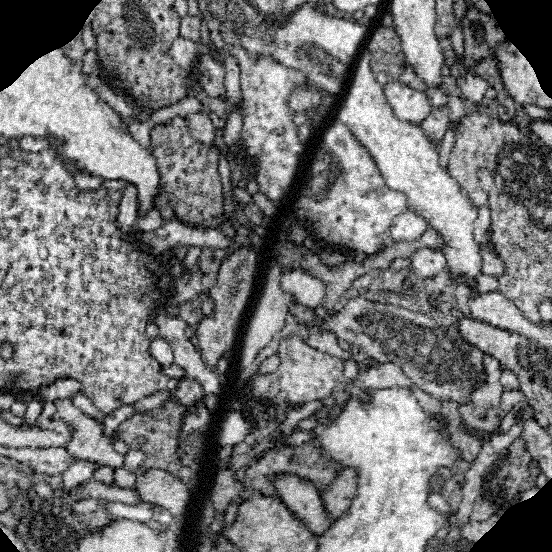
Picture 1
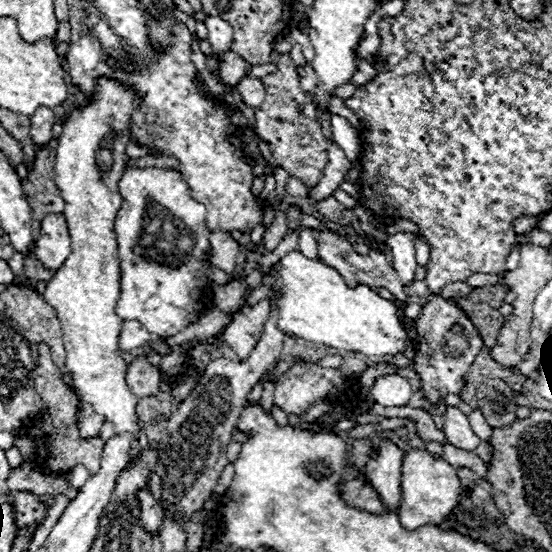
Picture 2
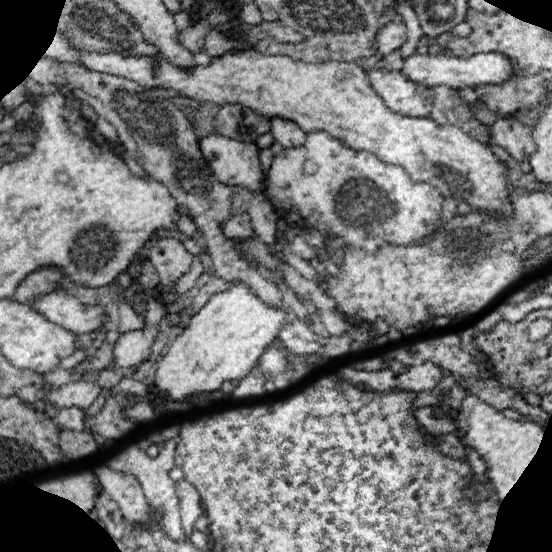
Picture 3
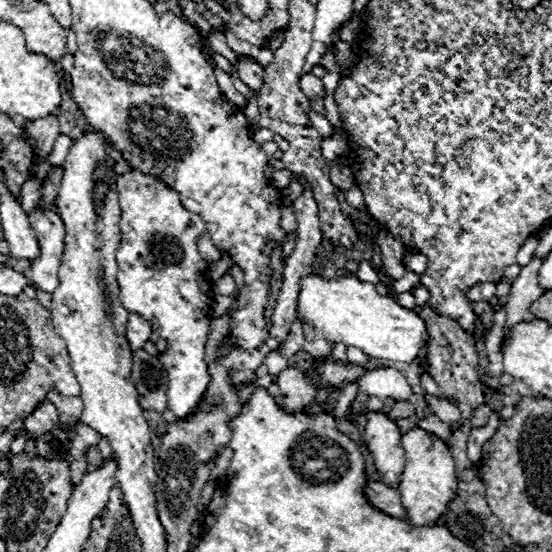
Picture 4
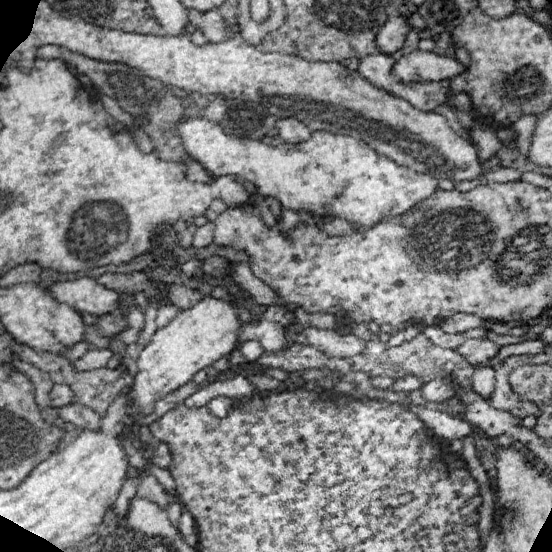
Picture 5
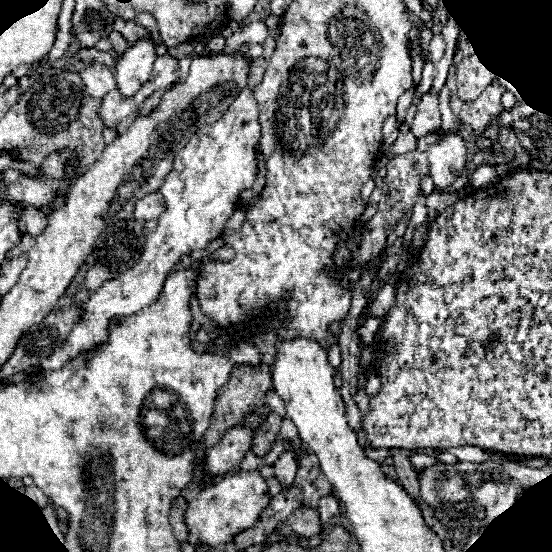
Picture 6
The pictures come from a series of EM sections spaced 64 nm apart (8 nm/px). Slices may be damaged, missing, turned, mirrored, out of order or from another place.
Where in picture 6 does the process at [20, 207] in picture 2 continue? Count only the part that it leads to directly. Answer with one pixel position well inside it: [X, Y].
[134, 69]

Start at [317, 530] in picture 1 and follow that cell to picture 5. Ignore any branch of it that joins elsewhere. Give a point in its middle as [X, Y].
[86, 295]

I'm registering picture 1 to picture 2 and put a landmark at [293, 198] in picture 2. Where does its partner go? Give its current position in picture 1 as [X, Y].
[234, 232]

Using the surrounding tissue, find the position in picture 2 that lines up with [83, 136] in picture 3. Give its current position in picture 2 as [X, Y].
[224, 516]

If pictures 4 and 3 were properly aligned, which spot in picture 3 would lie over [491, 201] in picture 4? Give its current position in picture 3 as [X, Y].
[246, 485]

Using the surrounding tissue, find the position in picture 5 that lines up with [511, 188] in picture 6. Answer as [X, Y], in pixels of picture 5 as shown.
[448, 459]

